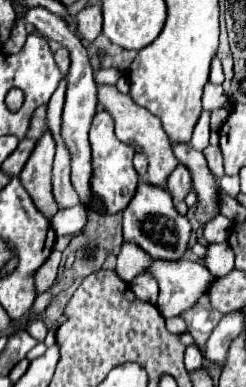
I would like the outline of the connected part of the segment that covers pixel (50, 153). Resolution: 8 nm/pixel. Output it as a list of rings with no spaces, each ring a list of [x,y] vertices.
[[[45,130],[45,134],[37,140],[25,168],[19,174],[21,184],[33,198],[35,206],[41,208],[41,212],[49,218],[53,218],[53,214],[59,210],[51,194],[53,156],[55,156],[55,140],[53,140],[51,130]]]

